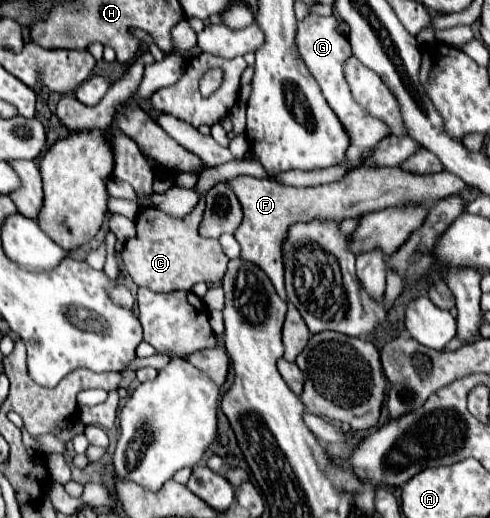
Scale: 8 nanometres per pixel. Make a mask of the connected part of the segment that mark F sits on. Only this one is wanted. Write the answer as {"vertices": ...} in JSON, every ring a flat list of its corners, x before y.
{"vertices":[[358,167,352,169,342,181,330,185,318,185,318,187,288,187,272,179,256,179,248,175,230,179,228,185,232,185,244,211,244,223,234,231,234,237,242,247,240,257,262,267,282,299,286,299,282,241,286,237,286,229,292,223,310,221,314,217,324,217,324,219,358,217,358,215,386,209,390,205,406,205,406,203,418,203,430,207,438,199,472,189,458,175,452,175,450,171,416,175,416,173,400,171,398,167,374,167,374,169]]}

